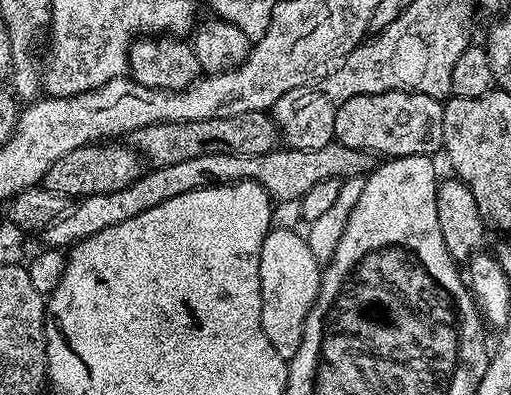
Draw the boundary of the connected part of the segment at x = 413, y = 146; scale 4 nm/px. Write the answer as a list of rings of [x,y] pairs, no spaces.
[[[390,90],[345,100],[345,104],[337,108],[333,138],[342,146],[364,150],[372,156],[390,160],[405,156],[435,156],[435,153],[443,150],[444,136],[445,120],[440,99],[411,94],[408,90]]]

